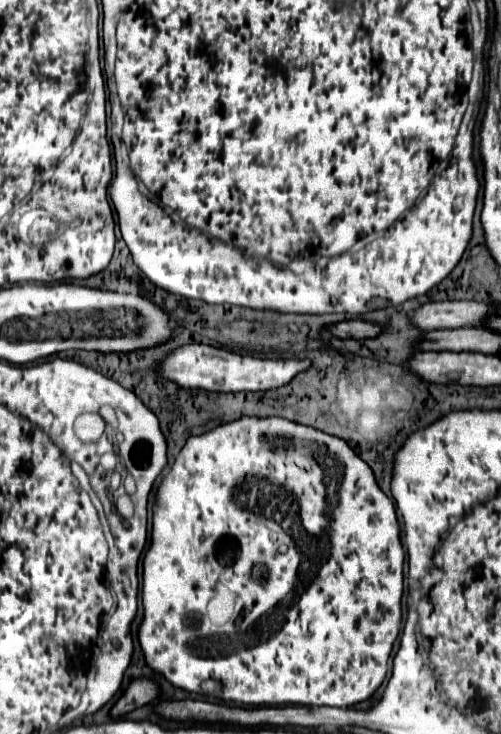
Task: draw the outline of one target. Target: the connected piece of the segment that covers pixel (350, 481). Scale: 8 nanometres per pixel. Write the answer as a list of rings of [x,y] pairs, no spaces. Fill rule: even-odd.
[[[241,416],[239,420],[233,420],[229,424],[221,424],[217,426],[215,430],[209,430],[207,434],[201,434],[201,436],[191,436],[187,440],[187,444],[181,448],[179,456],[175,458],[173,466],[171,466],[171,472],[161,480],[159,488],[157,488],[157,494],[155,494],[155,506],[153,506],[153,530],[151,530],[151,544],[145,552],[145,558],[143,558],[143,596],[141,596],[141,602],[143,602],[143,620],[139,624],[139,632],[137,632],[137,638],[139,638],[139,644],[141,644],[141,650],[143,650],[143,656],[145,656],[145,662],[147,666],[161,674],[167,682],[171,682],[175,688],[183,688],[187,692],[199,692],[199,686],[203,680],[207,678],[213,678],[217,682],[221,682],[223,690],[221,690],[221,698],[227,700],[227,702],[239,702],[241,706],[245,704],[297,704],[297,706],[337,706],[337,708],[349,708],[349,706],[355,706],[367,698],[371,698],[375,694],[375,690],[383,684],[383,680],[387,678],[387,672],[389,672],[389,656],[391,656],[391,650],[393,650],[393,644],[399,636],[399,630],[401,630],[401,620],[403,620],[403,614],[401,614],[401,598],[403,598],[403,564],[405,564],[405,550],[403,550],[403,544],[401,544],[401,530],[399,530],[399,520],[397,520],[397,514],[395,514],[395,506],[393,506],[393,500],[389,496],[383,494],[383,490],[377,486],[375,482],[375,476],[373,476],[373,470],[369,468],[369,464],[365,460],[361,460],[353,448],[337,438],[337,436],[331,436],[327,432],[321,432],[317,428],[311,428],[311,426],[303,426],[303,424],[297,424],[297,422],[291,422],[287,418],[279,418],[279,416],[267,416],[267,418],[257,418],[257,416]],[[255,566],[263,566],[265,572],[259,574],[261,578],[255,578],[253,576],[253,568]],[[223,584],[225,588],[233,590],[235,592],[235,610],[233,610],[233,616],[227,624],[223,626],[217,626],[211,622],[211,618],[207,618],[207,604],[209,600],[215,596],[217,592],[217,586]]]

